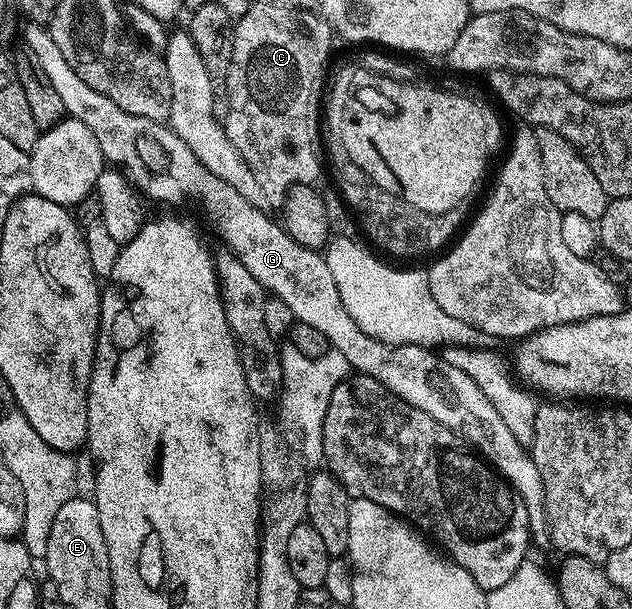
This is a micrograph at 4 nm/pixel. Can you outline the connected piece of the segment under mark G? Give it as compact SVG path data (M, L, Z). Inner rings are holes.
M33 22L25 26L27 28L22 32L25 51L33 56L40 70L44 70L48 82L52 82L60 102L64 102L65 115L78 119L91 130L106 162L119 169L131 184L143 193L146 191L154 200L198 196L199 202L208 211L214 212L223 240L234 251L231 252L233 259L240 261L271 297L284 302L284 306L292 310L297 323L320 330L329 347L344 354L357 375L376 378L376 382L394 396L416 406L416 410L424 410L428 418L436 418L440 426L448 426L448 430L477 450L482 459L514 487L516 494L520 494L524 510L528 510L533 543L547 543L544 482L540 478L540 470L536 470L531 449L516 442L516 434L508 430L496 406L488 402L484 390L480 390L480 386L476 386L464 370L452 366L439 355L437 357L437 353L429 347L392 345L377 341L360 330L341 304L336 281L321 251L300 246L300 242L288 235L275 217L273 220L269 216L269 211L261 212L263 209L259 205L251 204L234 187L228 186L224 178L216 178L216 174L212 174L208 166L204 166L204 162L200 162L200 158L196 158L196 154L192 154L192 150L188 150L183 140L165 123L128 114L128 110L120 110L112 98L104 98L104 94L92 90L92 86L88 86L88 82L84 82L84 78L68 66L68 58L60 54L60 46L52 42L49 27Z

